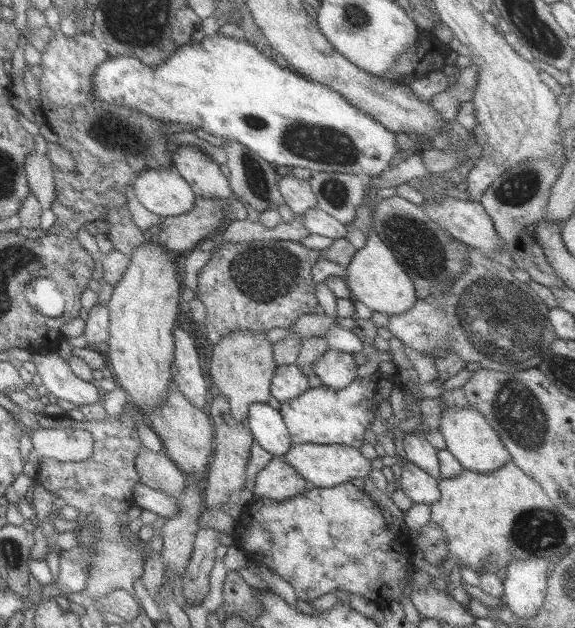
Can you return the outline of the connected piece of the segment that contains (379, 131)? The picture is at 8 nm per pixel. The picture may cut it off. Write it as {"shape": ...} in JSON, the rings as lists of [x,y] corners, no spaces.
{"shape":[[[219,32],[205,35],[202,41],[183,45],[166,61],[154,67],[144,65],[135,57],[110,58],[94,71],[92,85],[93,94],[103,103],[129,107],[163,123],[200,127],[223,140],[236,140],[280,171],[306,167],[313,173],[336,172],[364,178],[376,177],[406,154],[396,142],[396,133],[380,125],[368,113],[350,105],[342,94],[321,82],[304,78],[290,68],[278,66],[239,35],[226,37]]]}

